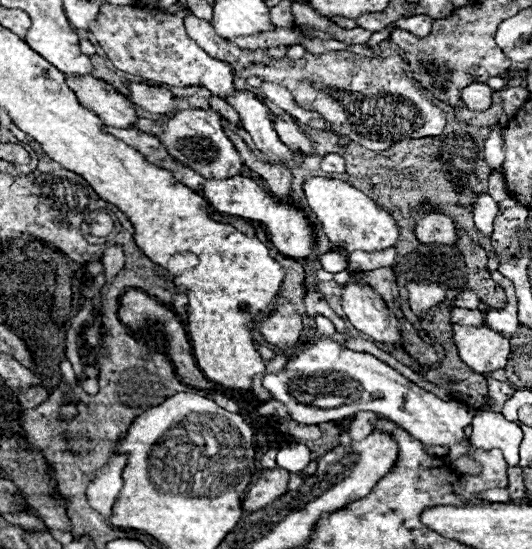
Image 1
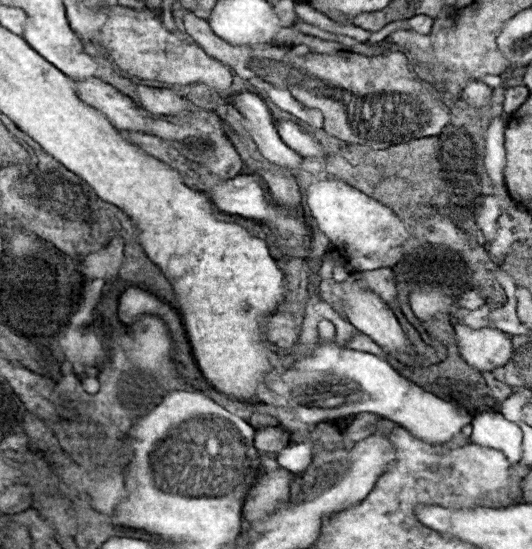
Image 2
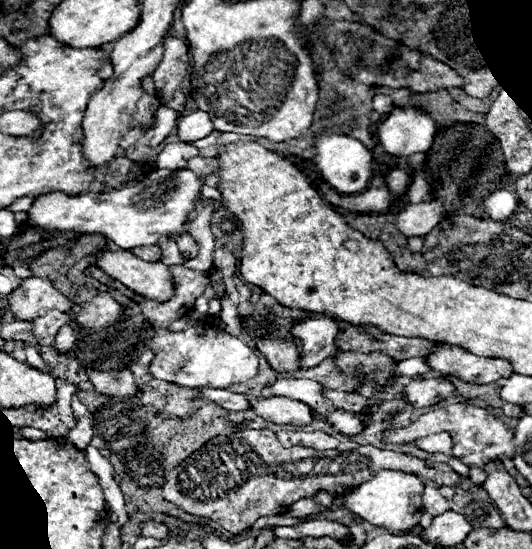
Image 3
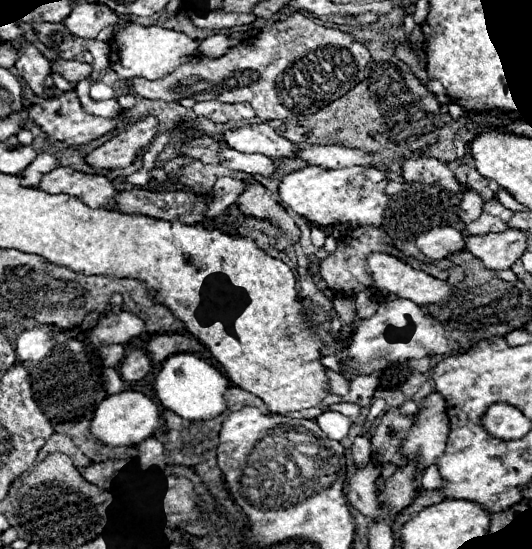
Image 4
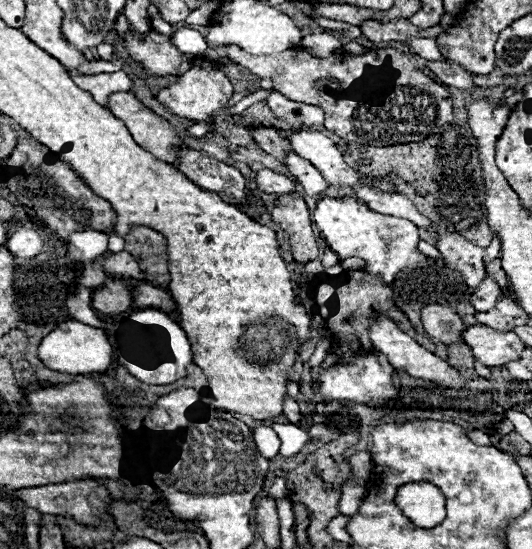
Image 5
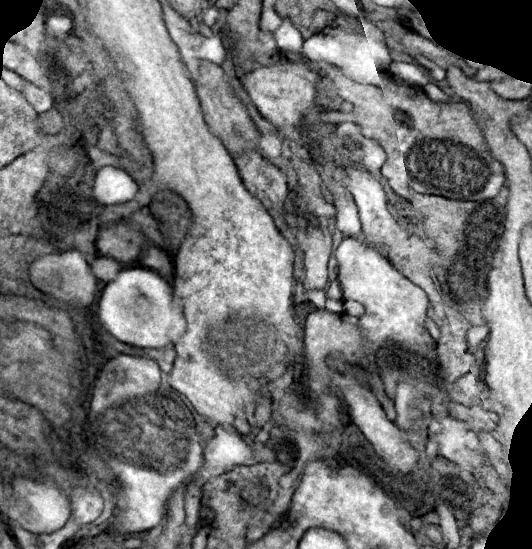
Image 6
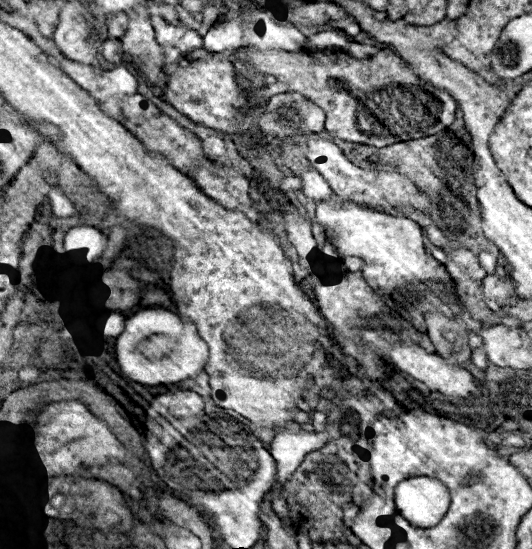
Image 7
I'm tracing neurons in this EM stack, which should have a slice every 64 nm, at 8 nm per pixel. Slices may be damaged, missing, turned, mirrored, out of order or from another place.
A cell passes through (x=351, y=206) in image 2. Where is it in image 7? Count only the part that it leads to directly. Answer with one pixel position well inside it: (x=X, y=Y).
(x=393, y=255)

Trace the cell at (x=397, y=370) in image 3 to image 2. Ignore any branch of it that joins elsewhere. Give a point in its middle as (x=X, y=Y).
(x=164, y=130)

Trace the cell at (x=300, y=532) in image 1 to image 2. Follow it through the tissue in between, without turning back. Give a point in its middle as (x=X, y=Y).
(x=346, y=480)

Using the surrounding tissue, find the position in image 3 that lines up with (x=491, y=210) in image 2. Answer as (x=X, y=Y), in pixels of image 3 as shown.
(x=87, y=425)

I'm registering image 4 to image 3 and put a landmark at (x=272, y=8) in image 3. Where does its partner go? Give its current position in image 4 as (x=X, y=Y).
(x=261, y=541)

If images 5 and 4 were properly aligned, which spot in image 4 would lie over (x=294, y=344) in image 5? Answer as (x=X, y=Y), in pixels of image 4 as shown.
(x=320, y=326)

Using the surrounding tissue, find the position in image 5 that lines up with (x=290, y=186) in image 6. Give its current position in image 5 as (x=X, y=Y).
(x=247, y=176)

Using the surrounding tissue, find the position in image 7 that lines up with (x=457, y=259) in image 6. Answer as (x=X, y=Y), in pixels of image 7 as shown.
(x=442, y=193)

